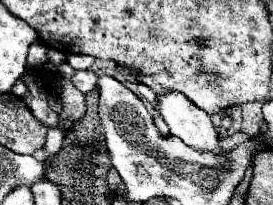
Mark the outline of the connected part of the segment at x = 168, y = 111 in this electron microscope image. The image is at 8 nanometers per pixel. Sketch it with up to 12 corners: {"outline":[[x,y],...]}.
{"outline":[[180,92],[158,96],[158,108],[186,146],[218,156],[228,152],[204,110]]}

